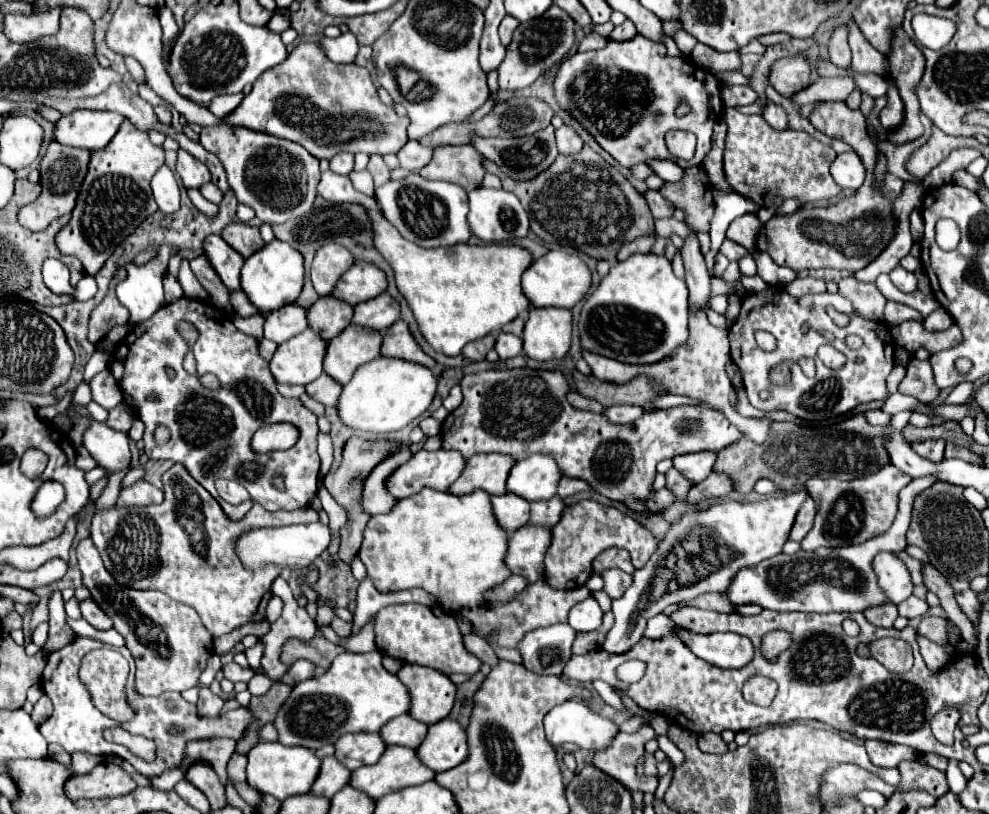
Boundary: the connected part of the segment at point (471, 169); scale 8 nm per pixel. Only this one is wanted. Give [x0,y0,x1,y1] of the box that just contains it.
[420,145,484,191]

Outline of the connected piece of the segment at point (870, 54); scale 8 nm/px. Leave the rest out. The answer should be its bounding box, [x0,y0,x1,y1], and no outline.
[840,19,888,75]

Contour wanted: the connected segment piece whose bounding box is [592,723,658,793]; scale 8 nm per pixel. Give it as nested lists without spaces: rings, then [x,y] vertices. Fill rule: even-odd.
[[[644,723],[632,735],[616,733],[616,737],[612,739],[612,743],[608,747],[594,753],[592,763],[598,769],[602,769],[604,773],[616,777],[630,791],[640,789],[644,793],[648,793],[648,791],[654,793],[658,787],[658,777],[654,777],[654,775],[636,777],[636,771],[634,771],[640,755],[644,753],[644,743],[654,737],[656,737],[656,733],[648,723]]]

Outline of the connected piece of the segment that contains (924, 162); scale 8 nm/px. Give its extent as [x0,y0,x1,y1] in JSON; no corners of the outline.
[906,129,968,179]

